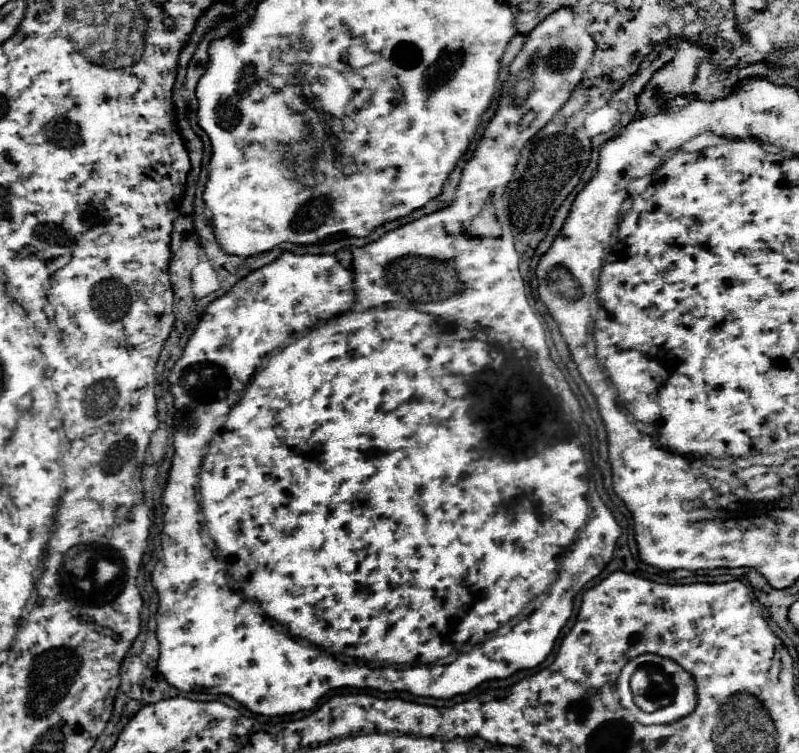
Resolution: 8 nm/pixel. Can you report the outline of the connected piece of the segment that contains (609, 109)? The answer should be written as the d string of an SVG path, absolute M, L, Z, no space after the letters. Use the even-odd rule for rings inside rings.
M606 103L584 117L582 130L588 138L620 127L621 111Z

